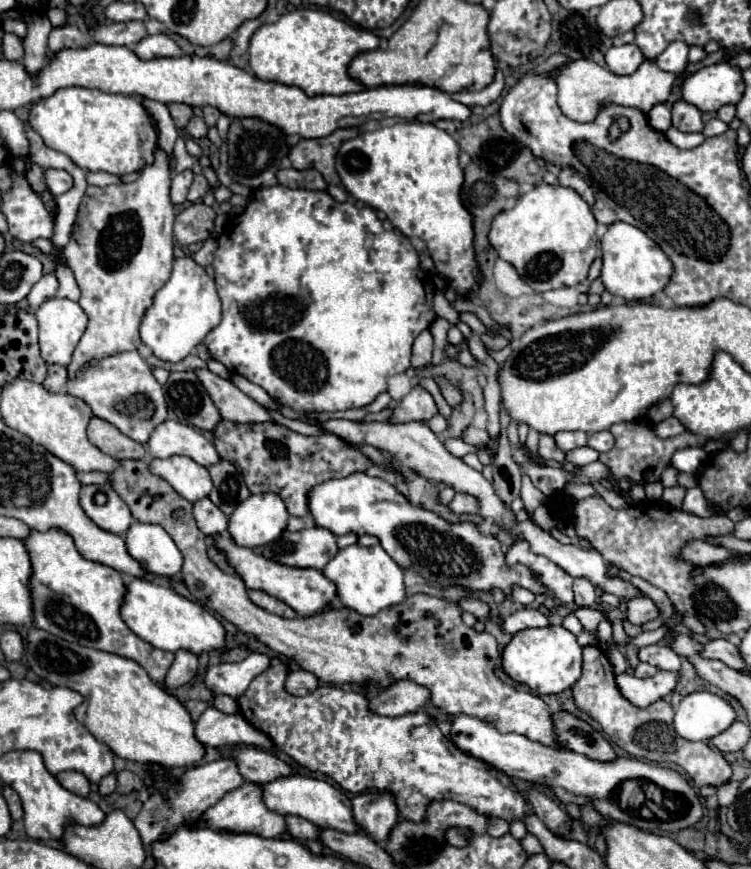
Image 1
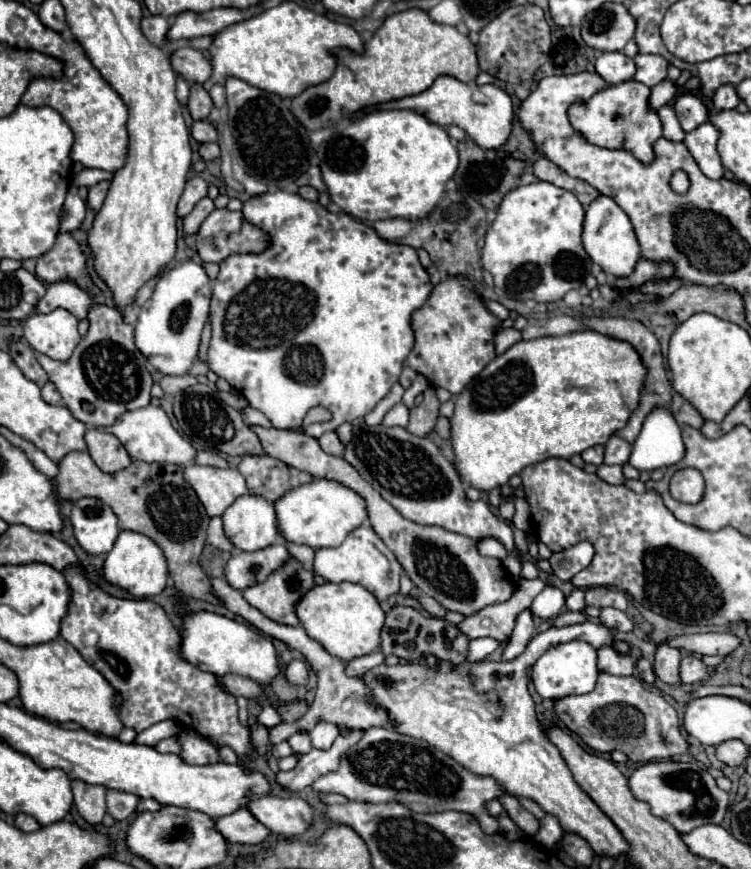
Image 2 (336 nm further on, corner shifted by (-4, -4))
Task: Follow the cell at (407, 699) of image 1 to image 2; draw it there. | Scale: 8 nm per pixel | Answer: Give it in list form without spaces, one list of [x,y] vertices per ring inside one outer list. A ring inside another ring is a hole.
[[[348,730],[348,734],[340,734],[334,744],[328,750],[318,750],[312,748],[308,754],[304,754],[298,760],[298,766],[290,772],[278,772],[276,774],[276,782],[288,790],[304,790],[306,786],[310,786],[318,776],[334,772],[338,768],[338,762],[342,760],[342,756],[354,746],[358,744],[358,740],[362,738],[362,730]]]

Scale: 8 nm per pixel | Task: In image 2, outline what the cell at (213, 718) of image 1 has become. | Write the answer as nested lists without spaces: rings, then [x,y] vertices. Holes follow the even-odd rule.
[[[172,736],[172,738],[166,738],[166,740],[160,740],[154,748],[156,748],[158,752],[174,752],[174,754],[180,754],[180,752],[182,752],[178,736]]]

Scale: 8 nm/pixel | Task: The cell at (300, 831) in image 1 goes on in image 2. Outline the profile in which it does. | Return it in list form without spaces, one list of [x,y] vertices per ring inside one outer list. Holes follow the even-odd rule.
[[[244,808],[230,816],[218,818],[216,828],[228,842],[240,844],[262,844],[270,836],[270,830]]]

